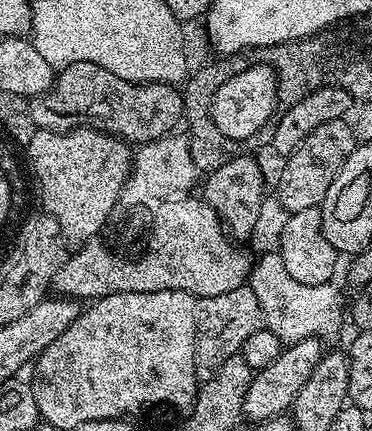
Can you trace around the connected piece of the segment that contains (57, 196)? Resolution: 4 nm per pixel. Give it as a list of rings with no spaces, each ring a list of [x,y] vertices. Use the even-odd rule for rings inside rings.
[[[70,128],[67,132],[37,130],[26,145],[32,159],[32,172],[36,175],[36,188],[40,191],[43,211],[53,216],[60,227],[60,234],[69,245],[79,246],[99,237],[104,223],[125,195],[124,183],[134,172],[134,152],[128,141],[96,128]]]

